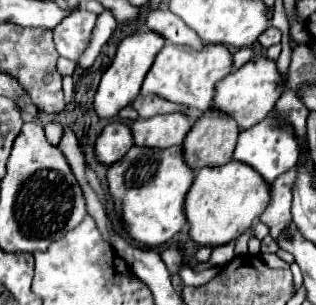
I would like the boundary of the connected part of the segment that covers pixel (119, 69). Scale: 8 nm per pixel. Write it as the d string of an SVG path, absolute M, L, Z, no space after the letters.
M136 31L118 43L116 55L114 55L110 67L104 71L104 75L100 79L100 87L94 97L94 109L100 117L108 119L108 117L118 115L118 111L122 107L126 107L134 99L134 95L138 95L142 81L154 63L154 57L164 47L164 43L166 43L166 39L162 35L156 35L154 31Z

